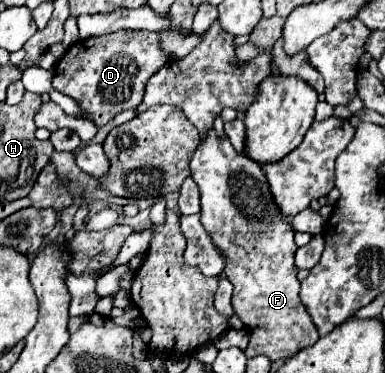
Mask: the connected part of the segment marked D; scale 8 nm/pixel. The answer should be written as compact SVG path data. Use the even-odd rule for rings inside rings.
M116 31L110 35L90 37L78 41L54 69L52 87L78 101L88 119L102 127L112 121L118 113L138 107L144 95L146 81L164 67L166 55L160 49L160 35L152 31Z

